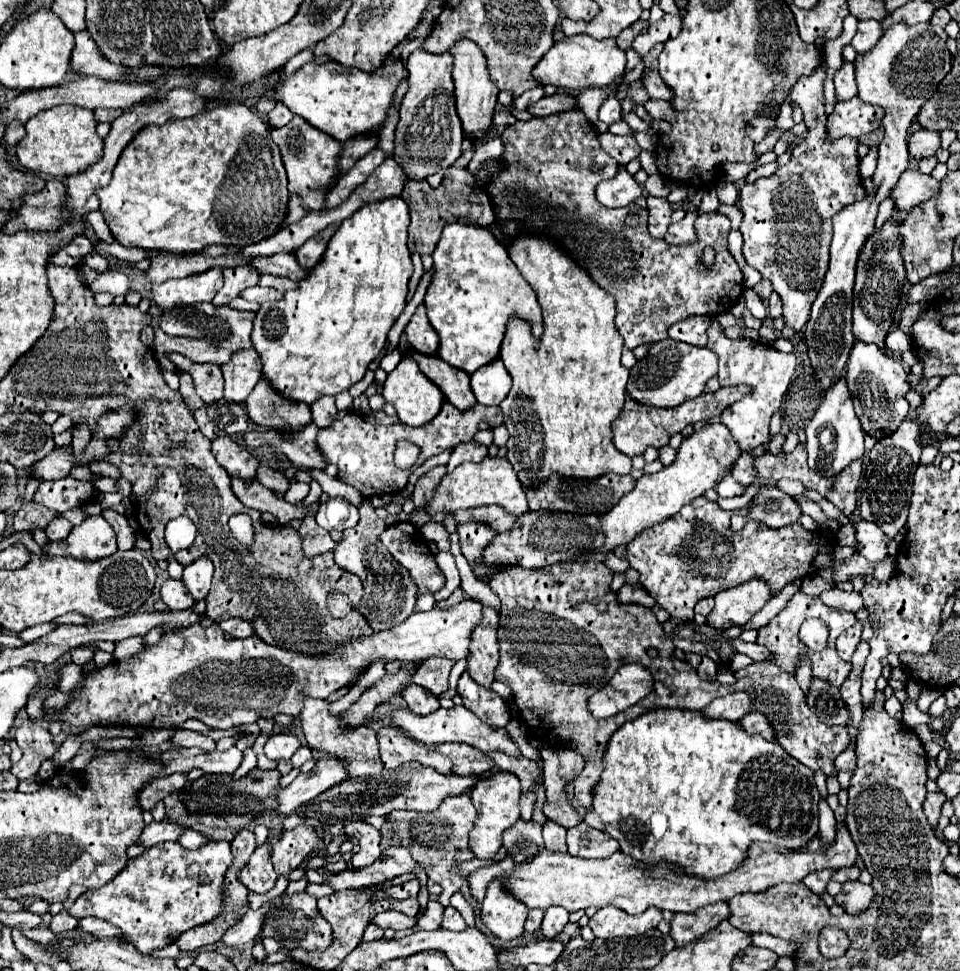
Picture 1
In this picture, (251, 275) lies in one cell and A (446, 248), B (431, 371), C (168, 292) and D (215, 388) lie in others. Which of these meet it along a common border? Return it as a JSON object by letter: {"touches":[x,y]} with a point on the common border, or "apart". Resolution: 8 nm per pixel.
{"A":"apart","B":"apart","C":{"touches":[221,286]},"D":"apart"}

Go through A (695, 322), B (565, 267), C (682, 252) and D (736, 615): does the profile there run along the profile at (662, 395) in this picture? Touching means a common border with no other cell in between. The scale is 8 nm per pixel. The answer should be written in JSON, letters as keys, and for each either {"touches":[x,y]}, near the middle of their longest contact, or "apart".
{"A":{"touches":[685,341]},"B":{"touches":[627,380]},"C":{"touches":[658,341]},"D":"apart"}

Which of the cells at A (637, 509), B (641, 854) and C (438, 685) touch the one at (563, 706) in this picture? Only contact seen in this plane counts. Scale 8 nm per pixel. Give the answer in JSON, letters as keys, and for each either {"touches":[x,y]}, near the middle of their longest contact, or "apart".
{"A":{"touches":[593,559]},"B":{"touches":[619,727]},"C":"apart"}

